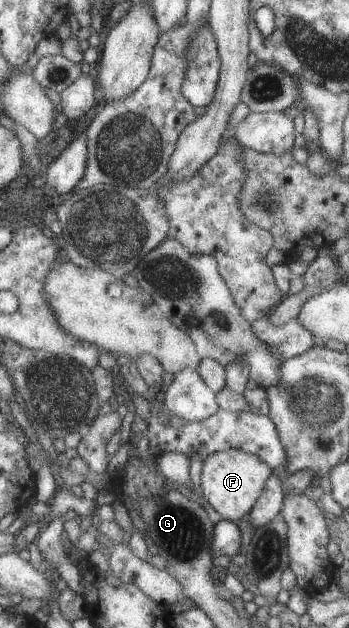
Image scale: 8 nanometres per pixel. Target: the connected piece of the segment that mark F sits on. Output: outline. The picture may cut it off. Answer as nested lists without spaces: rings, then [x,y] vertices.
[[[227,449],[208,454],[202,460],[200,488],[204,499],[219,516],[225,520],[237,522],[240,518],[245,518],[251,510],[271,475],[272,470],[269,466],[254,454],[239,449]]]

